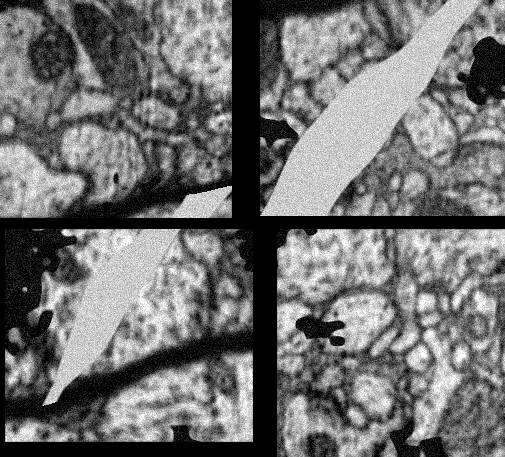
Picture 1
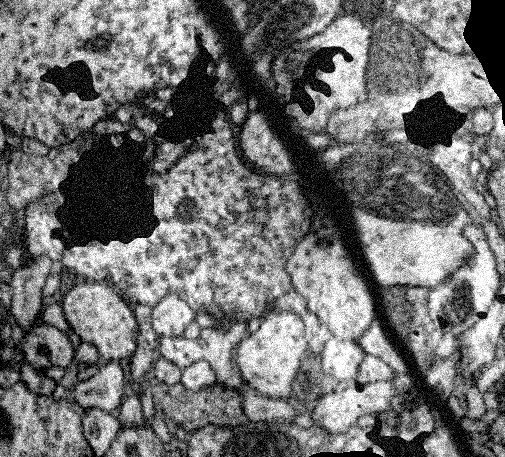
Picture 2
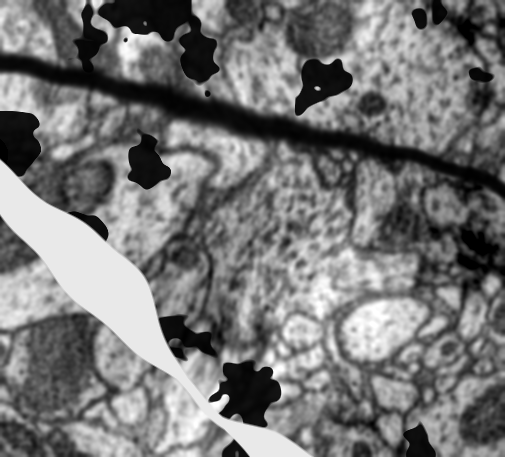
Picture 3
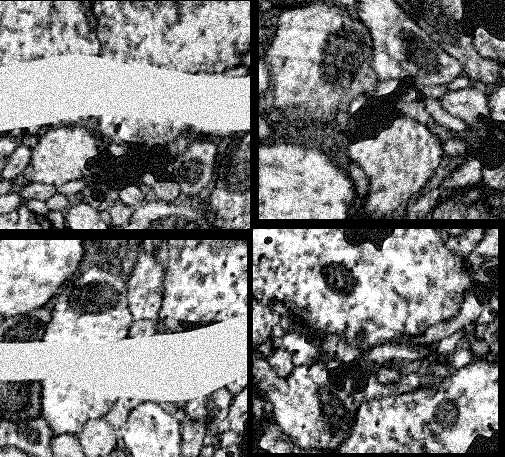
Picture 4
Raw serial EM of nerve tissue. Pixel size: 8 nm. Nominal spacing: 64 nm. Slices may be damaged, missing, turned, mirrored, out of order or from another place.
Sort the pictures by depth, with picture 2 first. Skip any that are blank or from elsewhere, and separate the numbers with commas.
2, 3, 1, 4

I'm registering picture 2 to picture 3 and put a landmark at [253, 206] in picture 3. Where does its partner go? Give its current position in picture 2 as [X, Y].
[250, 195]

